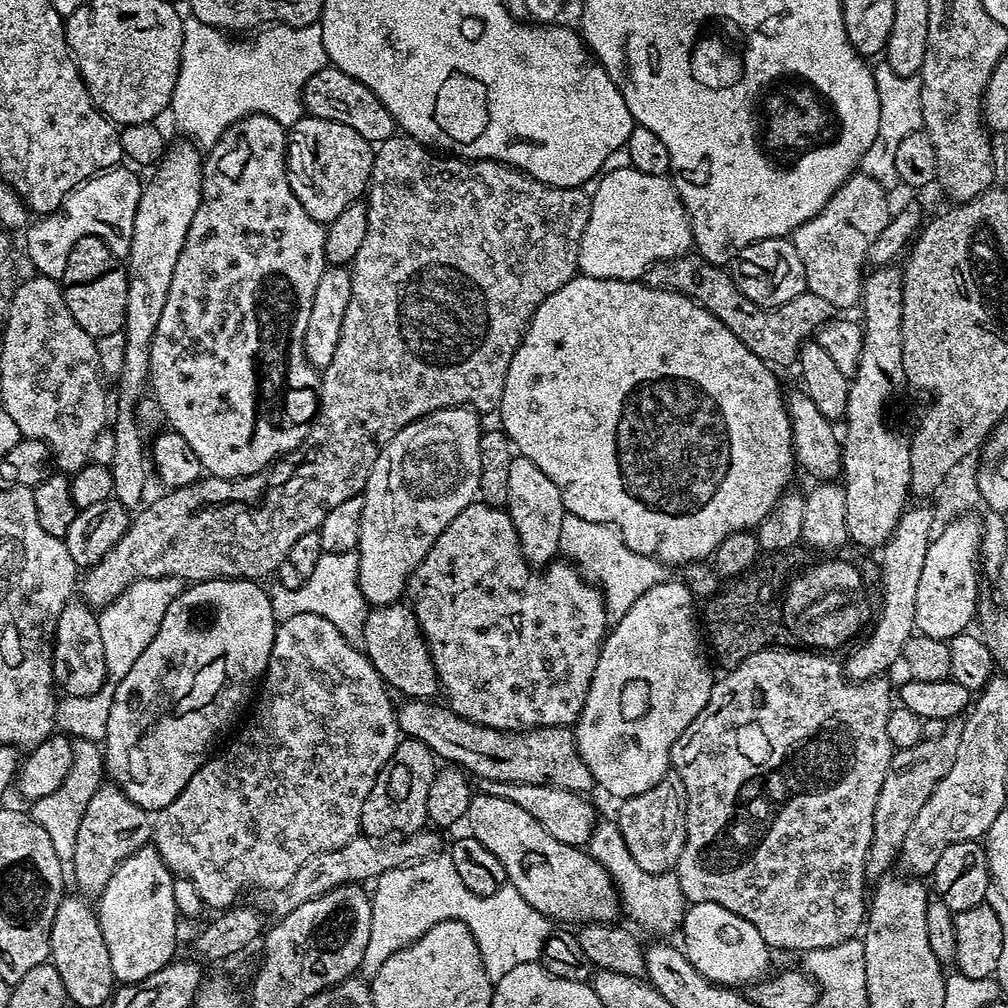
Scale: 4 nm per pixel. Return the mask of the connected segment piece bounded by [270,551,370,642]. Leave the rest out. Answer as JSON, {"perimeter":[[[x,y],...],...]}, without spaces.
{"perimeter":[[[359,551],[330,554],[324,552],[318,558],[318,566],[303,577],[303,584],[298,590],[286,590],[279,586],[271,589],[272,609],[277,621],[294,618],[294,614],[318,614],[326,618],[348,640],[360,642],[364,639],[364,623],[368,617],[370,606],[364,601],[362,590],[358,586]]]}

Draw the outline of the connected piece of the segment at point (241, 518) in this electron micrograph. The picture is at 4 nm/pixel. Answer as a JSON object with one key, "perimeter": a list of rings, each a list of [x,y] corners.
{"perimeter":[[[397,134],[375,145],[372,173],[366,189],[366,239],[362,241],[362,247],[350,265],[350,303],[346,306],[346,318],[342,318],[338,350],[334,350],[334,359],[330,366],[322,370],[316,416],[307,427],[308,437],[299,448],[287,452],[285,456],[269,464],[263,472],[241,480],[220,480],[217,476],[208,476],[194,484],[187,484],[185,488],[165,491],[165,496],[158,497],[153,504],[145,503],[131,517],[128,532],[122,534],[122,538],[118,538],[115,546],[97,564],[83,573],[78,584],[79,595],[84,595],[81,596],[83,603],[93,610],[105,608],[135,580],[153,580],[163,576],[174,576],[184,582],[225,578],[263,581],[263,576],[271,577],[279,565],[287,561],[290,546],[294,546],[294,542],[298,542],[302,534],[317,531],[326,514],[334,510],[334,506],[342,506],[346,498],[354,498],[363,493],[370,478],[370,470],[374,470],[374,462],[378,462],[378,454],[382,454],[382,450],[392,441],[394,434],[398,434],[398,430],[410,426],[410,422],[426,414],[443,408],[471,408],[477,414],[495,413],[502,402],[506,370],[510,370],[510,362],[534,318],[534,310],[538,310],[540,303],[550,294],[554,294],[554,290],[566,286],[566,282],[570,282],[572,277],[577,275],[578,246],[582,242],[582,234],[586,230],[592,205],[591,195],[584,191],[583,187],[555,188],[543,184],[533,176],[528,176],[509,164],[500,164],[496,160],[466,160],[452,154],[437,154],[429,145],[420,143],[413,136]]]}

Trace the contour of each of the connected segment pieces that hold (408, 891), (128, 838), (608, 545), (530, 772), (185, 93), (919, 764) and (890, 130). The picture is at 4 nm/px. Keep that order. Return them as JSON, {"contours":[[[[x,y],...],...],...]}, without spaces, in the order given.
{"contours":[[[[451,855],[427,856],[414,864],[386,870],[376,877],[371,889],[372,917],[370,918],[370,942],[366,942],[366,954],[362,954],[359,975],[371,982],[382,970],[382,962],[400,948],[408,948],[426,930],[447,920],[460,920],[468,925],[480,951],[488,979],[500,980],[514,966],[534,964],[550,931],[548,917],[542,915],[518,890],[506,883],[494,894],[479,896],[474,890],[466,890]]],[[[101,783],[100,789],[86,802],[86,814],[82,814],[82,823],[78,826],[78,838],[74,842],[74,858],[70,861],[70,876],[76,879],[75,891],[85,898],[99,898],[106,890],[106,882],[114,878],[114,870],[134,854],[142,846],[146,846],[152,839],[153,813],[147,812],[142,806],[130,802],[122,789],[111,783]]],[[[564,515],[560,552],[568,555],[565,557],[576,565],[585,580],[595,584],[604,593],[604,609],[616,622],[623,618],[642,594],[670,580],[669,565],[630,550],[630,546],[626,546],[620,536],[620,531],[610,524],[586,522],[577,516]]],[[[408,698],[403,703],[404,705],[396,708],[396,721],[401,733],[413,740],[421,740],[441,761],[447,762],[449,765],[457,765],[473,777],[475,777],[474,775],[481,776],[481,781],[497,780],[503,784],[541,784],[581,794],[591,793],[591,788],[594,788],[590,768],[582,760],[576,733],[571,727],[530,728],[519,732],[503,732],[497,728],[487,728],[462,718],[444,702],[432,704],[436,702],[431,699]]],[[[191,18],[184,21],[184,45],[178,78],[174,86],[170,116],[176,119],[176,124],[185,132],[191,143],[207,150],[213,148],[222,138],[222,134],[234,122],[244,116],[253,116],[259,112],[277,120],[279,124],[291,126],[300,121],[304,111],[304,87],[306,82],[318,70],[329,67],[330,61],[322,46],[322,30],[319,23],[307,24],[301,28],[289,28],[287,24],[273,24],[257,31],[245,44],[239,44],[239,39],[229,33],[206,26],[206,22],[198,22]]],[[[949,730],[937,740],[920,741],[918,746],[910,746],[893,751],[892,761],[878,794],[878,806],[874,806],[874,838],[870,844],[870,854],[866,858],[865,877],[879,878],[889,871],[892,863],[897,863],[898,853],[906,842],[906,833],[918,815],[918,810],[926,806],[926,798],[934,794],[934,786],[946,778],[954,758],[958,754],[960,733]]],[[[887,62],[875,65],[874,75],[878,86],[878,134],[874,142],[870,142],[870,150],[862,154],[859,171],[864,172],[874,182],[878,182],[886,190],[892,190],[900,184],[897,168],[894,167],[894,153],[898,151],[898,142],[906,139],[906,134],[921,131],[924,126],[922,118],[922,94],[920,81],[916,76],[894,74]]]]}

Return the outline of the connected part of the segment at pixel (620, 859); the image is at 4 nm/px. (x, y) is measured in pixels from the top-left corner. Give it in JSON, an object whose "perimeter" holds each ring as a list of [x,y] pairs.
{"perimeter":[[[601,821],[588,843],[588,851],[608,872],[617,885],[617,891],[623,900],[626,914],[634,922],[658,932],[668,934],[683,925],[688,903],[682,894],[681,882],[674,872],[657,873],[642,870],[626,849],[619,825],[615,821]]]}

